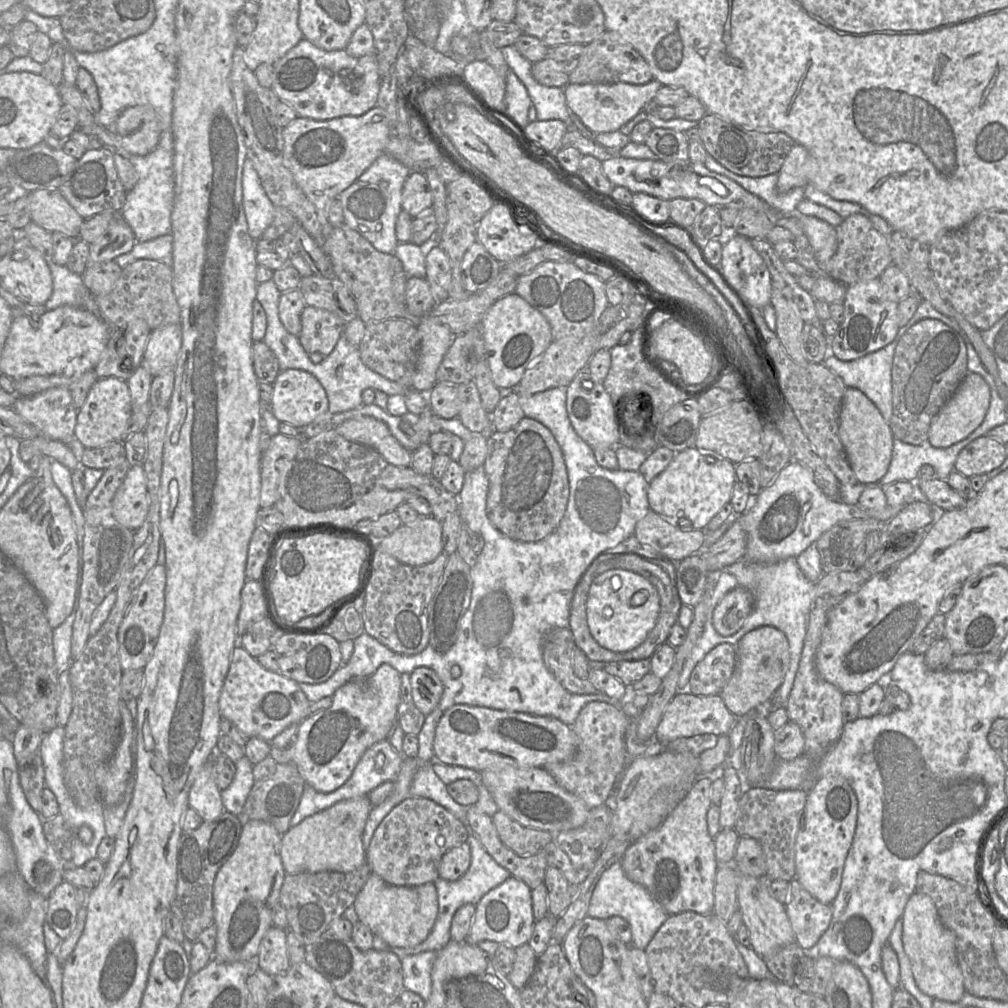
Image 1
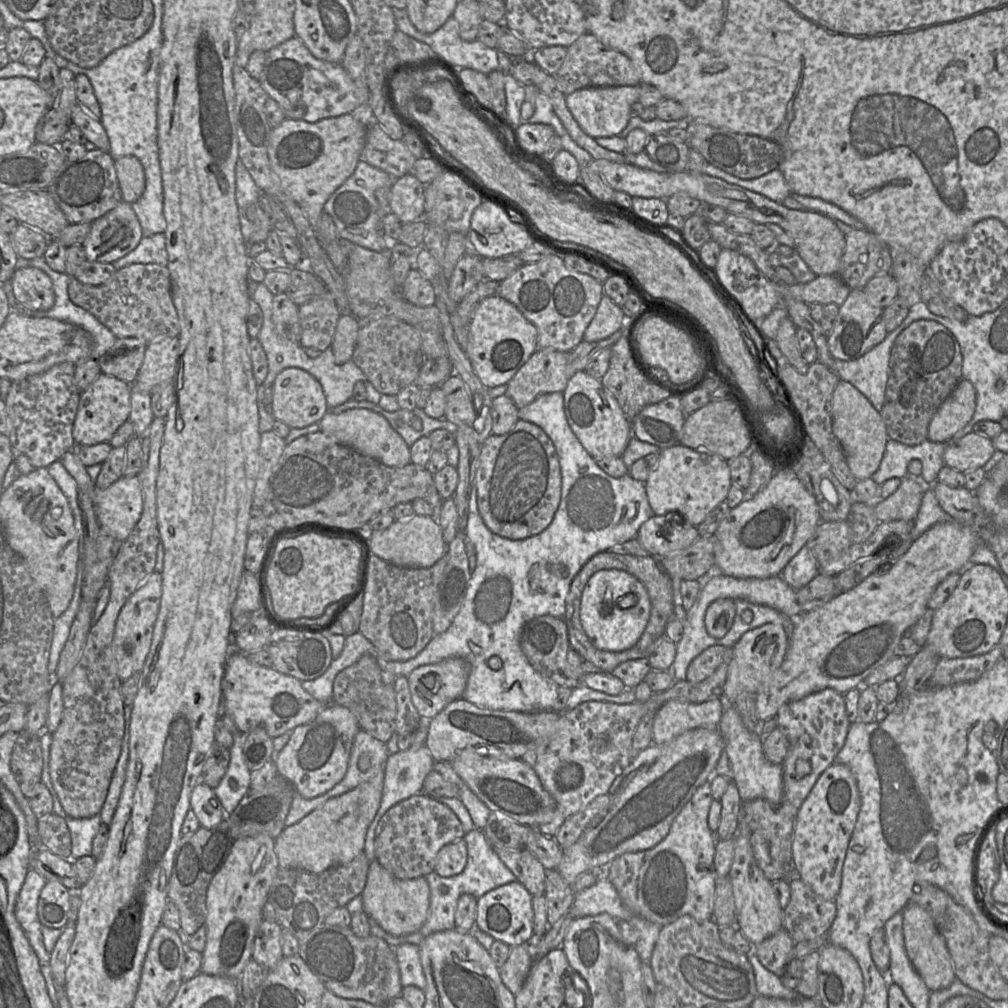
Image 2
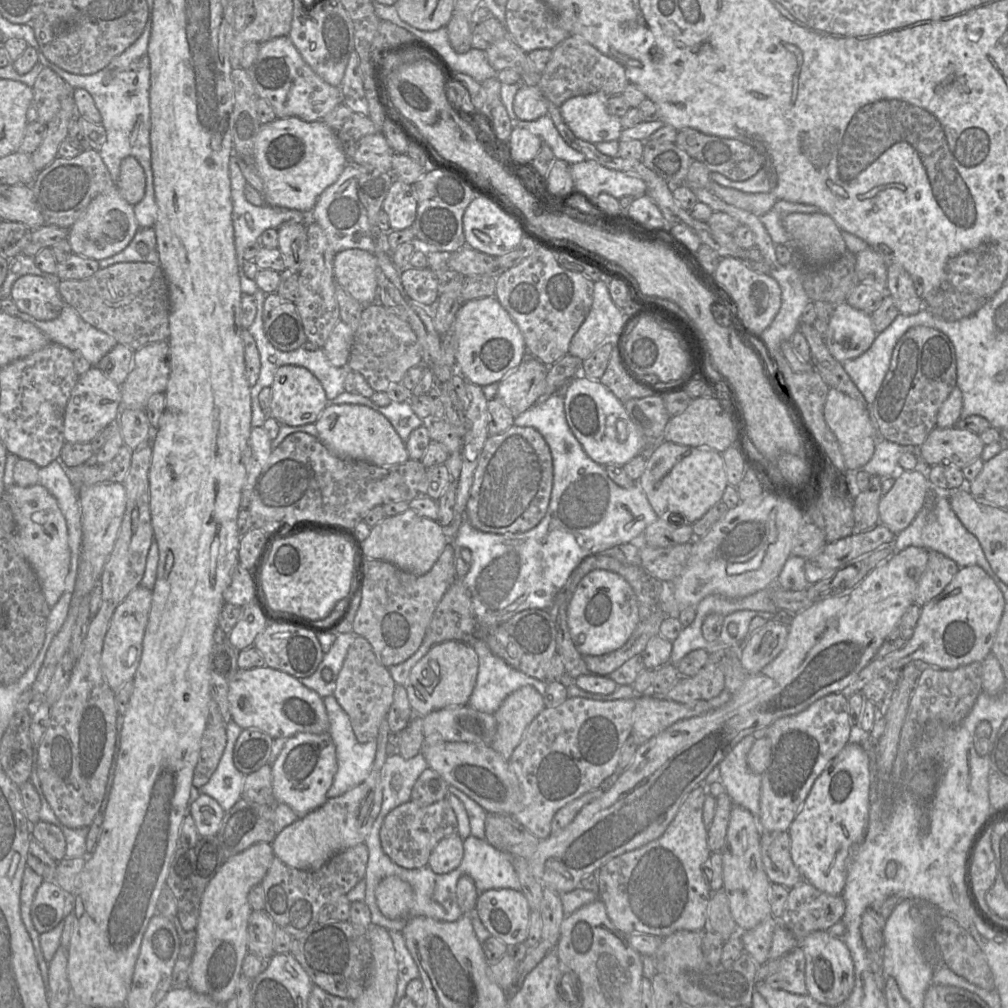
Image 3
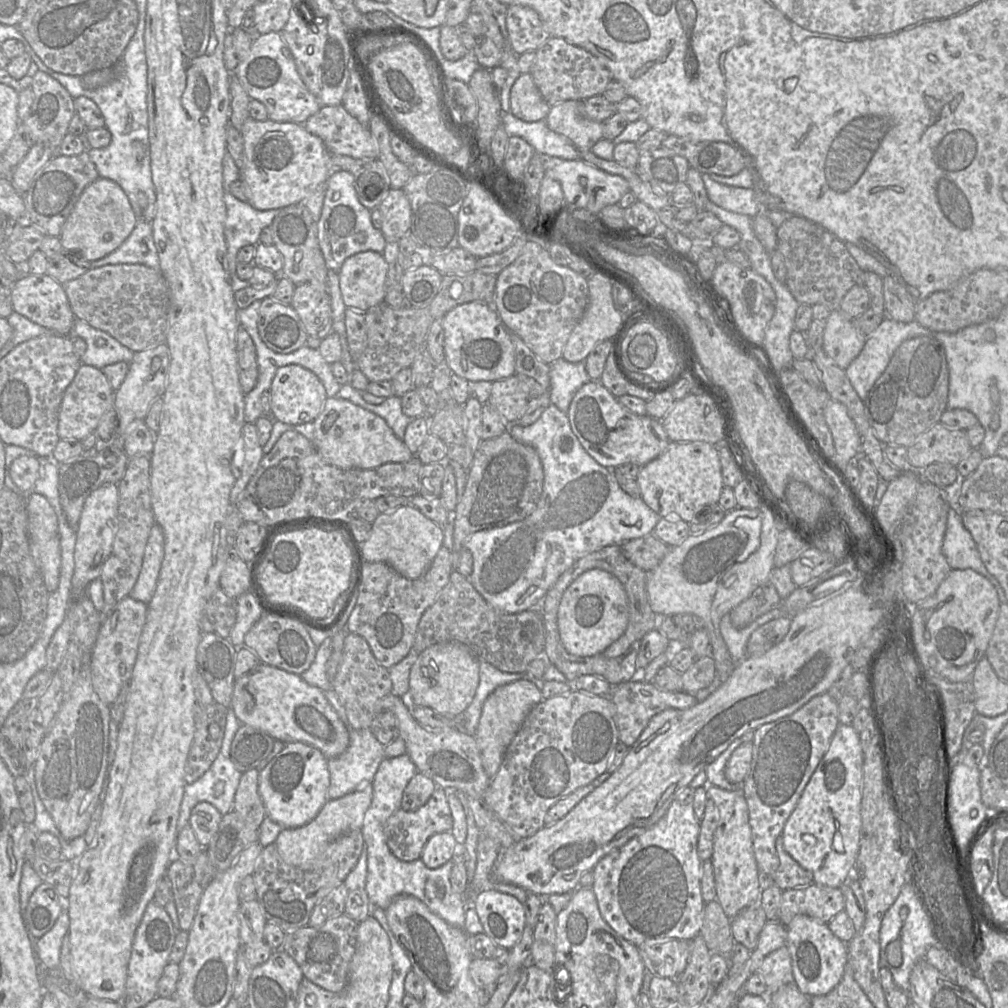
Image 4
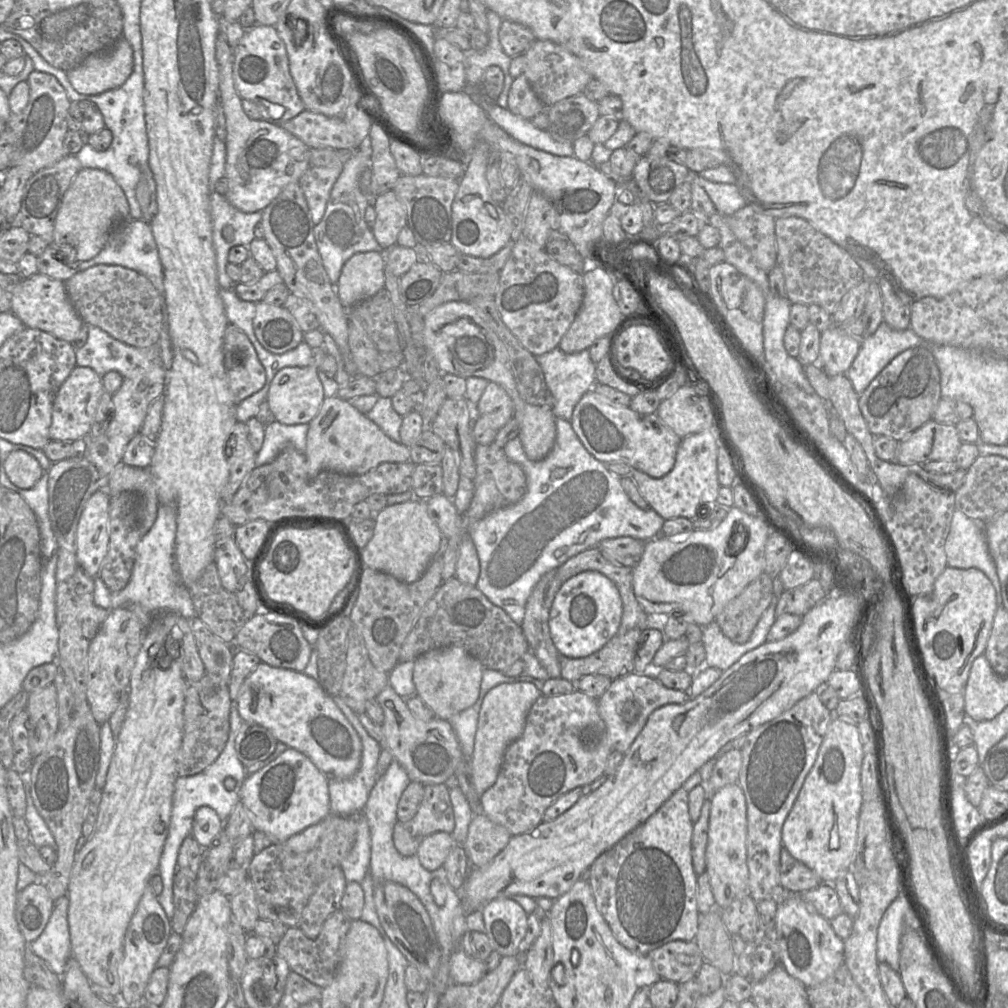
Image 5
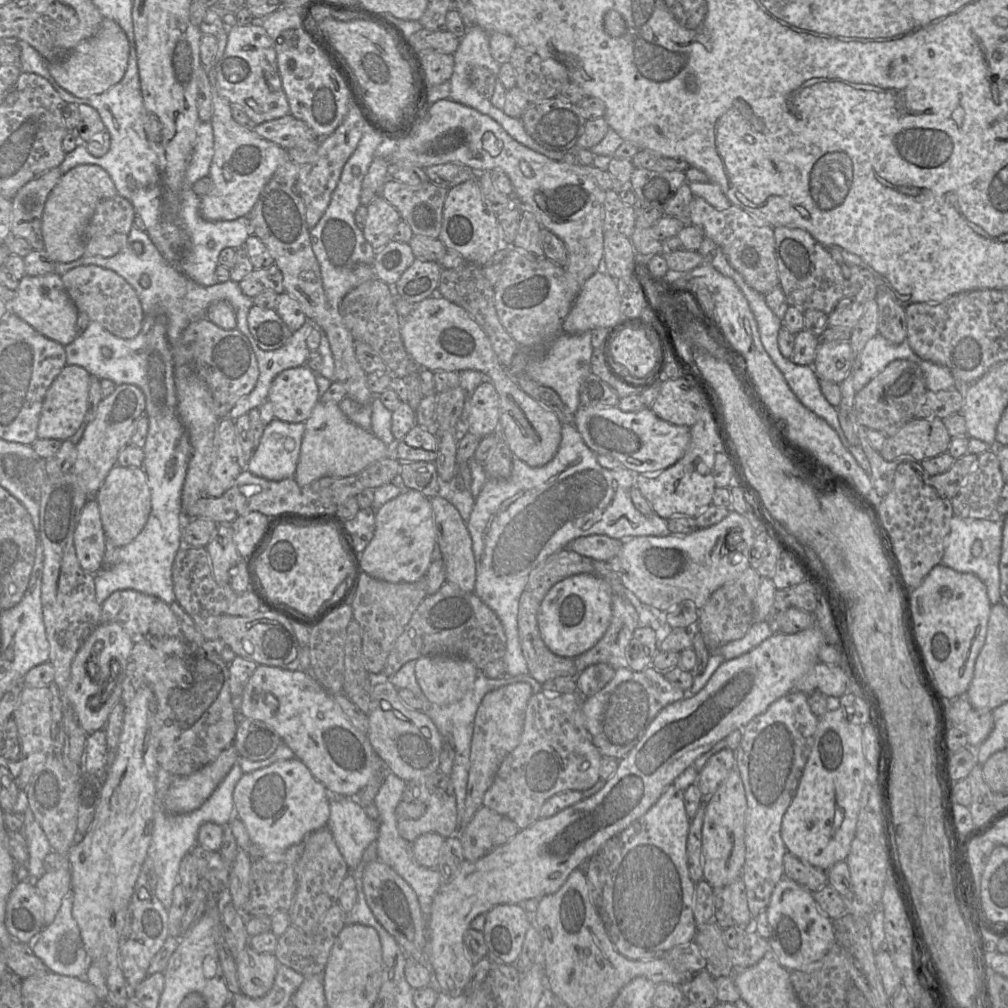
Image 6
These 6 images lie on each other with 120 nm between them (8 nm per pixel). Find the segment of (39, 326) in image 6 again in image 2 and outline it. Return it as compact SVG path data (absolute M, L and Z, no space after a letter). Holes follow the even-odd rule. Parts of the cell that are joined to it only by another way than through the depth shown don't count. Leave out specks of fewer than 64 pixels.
M31 266L15 269L10 282L17 302L32 310L47 311L53 307L53 284L41 269Z

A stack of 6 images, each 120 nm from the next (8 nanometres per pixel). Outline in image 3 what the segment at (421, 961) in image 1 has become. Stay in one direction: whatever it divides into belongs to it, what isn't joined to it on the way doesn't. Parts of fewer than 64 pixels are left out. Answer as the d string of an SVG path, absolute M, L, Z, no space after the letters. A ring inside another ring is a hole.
M390 930L389 935L394 945L395 956L399 970L397 992L394 1001L394 1005L397 1005L401 998L406 994L407 984L413 979L420 978L420 974L414 959L407 949L402 933Z

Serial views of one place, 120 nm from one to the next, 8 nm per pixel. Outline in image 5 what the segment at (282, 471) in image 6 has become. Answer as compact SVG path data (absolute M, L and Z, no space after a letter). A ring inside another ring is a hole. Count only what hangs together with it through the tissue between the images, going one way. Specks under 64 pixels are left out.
M274 420L266 424L264 441L256 454L255 467L270 463L289 445L304 453L308 429L309 423L285 425Z

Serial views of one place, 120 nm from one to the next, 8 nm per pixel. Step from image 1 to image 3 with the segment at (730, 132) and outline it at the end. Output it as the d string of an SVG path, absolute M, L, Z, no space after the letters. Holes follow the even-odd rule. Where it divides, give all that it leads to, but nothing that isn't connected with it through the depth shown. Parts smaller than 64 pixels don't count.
M693 128L678 130L675 144L684 150L692 159L703 163L709 171L718 172L732 181L745 181L754 176L764 167L764 157L753 146L737 139L722 138L714 135L704 134Z

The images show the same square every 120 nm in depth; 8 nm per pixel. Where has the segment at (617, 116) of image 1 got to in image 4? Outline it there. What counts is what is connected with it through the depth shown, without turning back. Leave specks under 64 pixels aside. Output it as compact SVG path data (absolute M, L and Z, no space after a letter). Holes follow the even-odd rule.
M566 100L551 106L546 117L548 127L568 137L579 151L591 150L603 138L603 123L580 114L583 100Z

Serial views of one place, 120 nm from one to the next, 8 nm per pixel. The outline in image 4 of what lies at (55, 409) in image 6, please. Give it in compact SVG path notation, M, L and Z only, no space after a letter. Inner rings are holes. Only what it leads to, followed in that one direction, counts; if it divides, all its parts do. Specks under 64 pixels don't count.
M81 364L72 382L66 388L58 415L58 436L60 440L83 440L94 433L103 414L114 407L114 393L103 371Z

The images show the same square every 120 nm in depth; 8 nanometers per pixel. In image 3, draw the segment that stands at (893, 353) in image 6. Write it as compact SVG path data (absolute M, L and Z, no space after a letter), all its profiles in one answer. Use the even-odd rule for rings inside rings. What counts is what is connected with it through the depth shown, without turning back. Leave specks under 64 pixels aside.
M922 308L918 313L912 315L900 314L894 321L882 332L877 333L872 345L860 356L855 359L842 362L842 366L851 378L852 382L862 393L867 404L872 404L875 400L877 392L882 381L889 369L893 349L898 340L910 329L916 326L923 326L923 323L935 325L936 322L930 319L926 320L926 316L934 315L926 308Z

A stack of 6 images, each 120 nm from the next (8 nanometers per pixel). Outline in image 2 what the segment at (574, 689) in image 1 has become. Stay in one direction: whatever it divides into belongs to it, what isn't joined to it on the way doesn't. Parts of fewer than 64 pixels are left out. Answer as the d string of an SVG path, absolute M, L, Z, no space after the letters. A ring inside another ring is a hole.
M550 615L536 617L525 624L520 635L520 647L530 665L541 675L559 686L575 688L581 683L568 675L566 654L570 646L568 630L563 618Z

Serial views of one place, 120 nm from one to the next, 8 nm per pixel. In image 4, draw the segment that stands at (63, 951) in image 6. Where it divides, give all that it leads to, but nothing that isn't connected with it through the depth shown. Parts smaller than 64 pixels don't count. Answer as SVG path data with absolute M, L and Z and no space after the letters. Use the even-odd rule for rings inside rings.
M62 909L53 927L37 939L37 956L41 969L59 970L60 949L68 930L68 910Z

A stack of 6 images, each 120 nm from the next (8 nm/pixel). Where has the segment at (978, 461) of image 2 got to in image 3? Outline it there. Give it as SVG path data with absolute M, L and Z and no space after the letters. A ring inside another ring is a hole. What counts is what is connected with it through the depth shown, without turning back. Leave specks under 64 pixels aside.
M935 426L919 447L919 454L930 466L962 469L981 457L984 446L976 433L957 427L942 429Z

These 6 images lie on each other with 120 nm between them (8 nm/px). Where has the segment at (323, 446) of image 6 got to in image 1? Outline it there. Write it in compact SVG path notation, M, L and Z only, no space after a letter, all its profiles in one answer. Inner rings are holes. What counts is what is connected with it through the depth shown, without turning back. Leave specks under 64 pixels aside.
M373 417L349 419L334 428L347 440L377 450L392 465L411 466L412 452L397 441L385 423Z

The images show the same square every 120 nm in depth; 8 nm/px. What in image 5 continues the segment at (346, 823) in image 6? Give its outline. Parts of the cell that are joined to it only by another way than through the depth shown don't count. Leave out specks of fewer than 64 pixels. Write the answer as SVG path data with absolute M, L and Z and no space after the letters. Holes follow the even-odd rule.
M363 815L348 816L357 820L357 833L355 843L341 863L347 882L358 882L364 879L370 869L371 860L371 834L368 822Z

